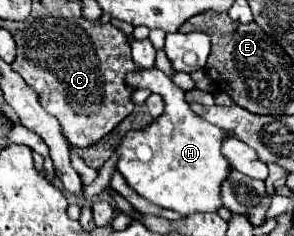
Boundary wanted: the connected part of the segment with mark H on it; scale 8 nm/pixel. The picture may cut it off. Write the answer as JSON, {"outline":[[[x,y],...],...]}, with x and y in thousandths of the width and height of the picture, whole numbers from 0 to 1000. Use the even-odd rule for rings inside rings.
{"outline":[[[490,292],[490,309],[429,322],[429,352],[456,377],[517,377],[558,424],[558,479],[490,555],[435,555],[408,614],[401,725],[422,742],[435,784],[517,852],[537,877],[605,894],[619,911],[653,903],[735,903],[755,869],[748,801],[782,750],[789,708],[755,657],[755,606],[796,581],[789,555],[714,530],[680,504],[626,419],[626,386],[585,352],[544,292]]]}

